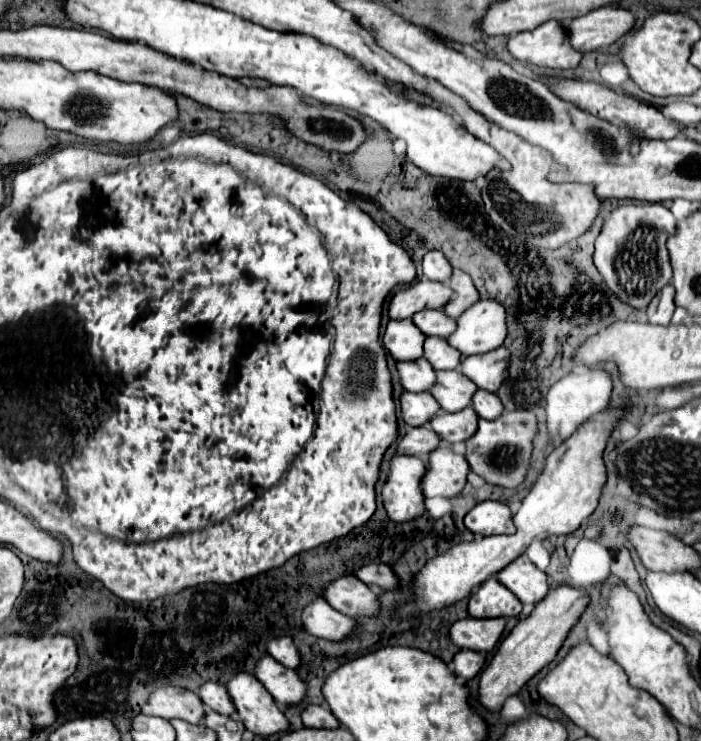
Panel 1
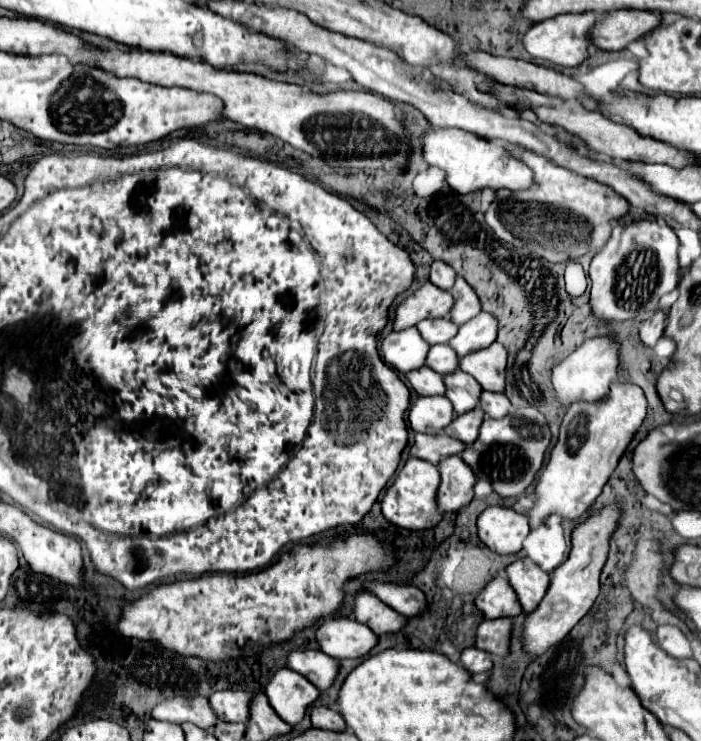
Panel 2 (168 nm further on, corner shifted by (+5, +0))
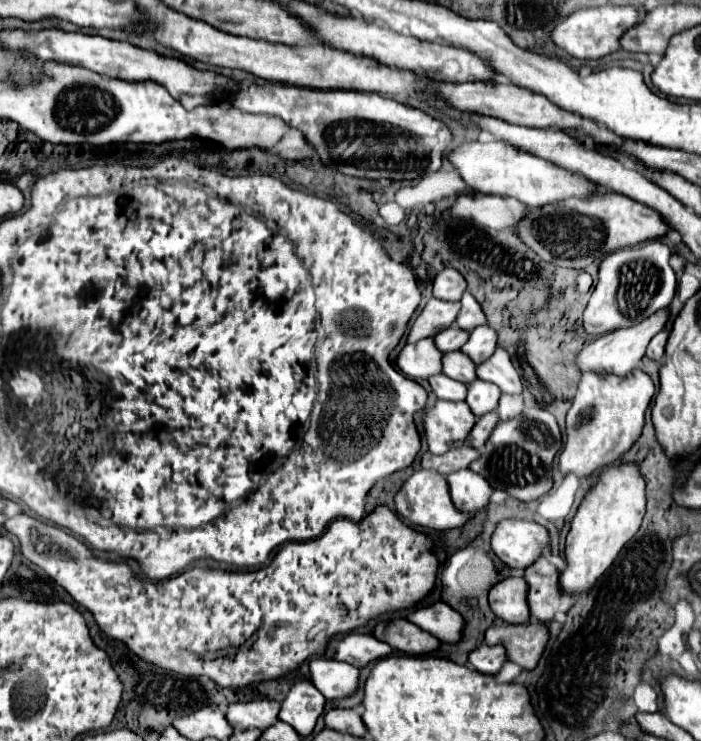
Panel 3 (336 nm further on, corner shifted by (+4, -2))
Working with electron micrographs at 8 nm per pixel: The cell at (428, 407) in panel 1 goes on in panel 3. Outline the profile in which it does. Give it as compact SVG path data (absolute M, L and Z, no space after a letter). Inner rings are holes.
M437 400L437 404L425 412L423 424L429 452L443 454L451 446L461 446L455 442L465 442L475 424L475 416L465 402Z

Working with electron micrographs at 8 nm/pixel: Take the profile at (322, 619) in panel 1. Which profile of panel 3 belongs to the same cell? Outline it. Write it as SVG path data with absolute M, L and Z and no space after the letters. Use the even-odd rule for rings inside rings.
M351 632L351 634L343 636L343 640L339 642L335 658L351 664L355 668L363 668L369 662L375 662L375 660L389 656L391 652L393 652L393 648L387 642L377 640L375 636Z

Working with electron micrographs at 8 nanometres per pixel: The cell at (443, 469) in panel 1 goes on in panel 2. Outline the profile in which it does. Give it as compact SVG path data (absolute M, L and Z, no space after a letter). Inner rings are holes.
M448 456L446 460L442 460L438 464L440 468L440 486L438 486L438 496L436 496L436 502L438 502L438 508L440 510L460 510L464 508L466 504L470 504L472 500L472 486L476 482L476 476L474 472L464 464L464 460L460 456Z

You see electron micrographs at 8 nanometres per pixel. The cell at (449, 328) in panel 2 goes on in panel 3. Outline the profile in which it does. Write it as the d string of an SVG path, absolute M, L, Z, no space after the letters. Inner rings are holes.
M451 324L447 330L443 330L443 332L439 332L439 334L435 336L435 346L437 346L443 354L447 354L447 352L461 350L461 346L467 342L467 338L469 338L469 332L459 330L459 326Z

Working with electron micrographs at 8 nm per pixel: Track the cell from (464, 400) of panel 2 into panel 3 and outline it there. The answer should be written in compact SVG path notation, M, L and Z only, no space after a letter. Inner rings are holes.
M475 380L475 382L467 384L467 388L469 388L467 404L475 416L483 416L487 412L493 412L495 406L499 406L501 390L495 384L485 382L485 380Z

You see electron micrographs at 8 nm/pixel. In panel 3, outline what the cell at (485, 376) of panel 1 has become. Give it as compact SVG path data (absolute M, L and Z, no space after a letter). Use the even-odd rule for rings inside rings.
M497 348L489 360L479 364L477 374L481 380L497 384L503 394L521 394L523 392L521 374L515 370L509 354L503 348Z

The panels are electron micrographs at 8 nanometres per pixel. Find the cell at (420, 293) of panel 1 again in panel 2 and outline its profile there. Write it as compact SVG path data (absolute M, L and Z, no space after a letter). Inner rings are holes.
M426 282L396 308L394 330L416 326L416 322L420 322L422 318L446 316L452 304L454 304L454 298L448 290L442 290L432 282Z

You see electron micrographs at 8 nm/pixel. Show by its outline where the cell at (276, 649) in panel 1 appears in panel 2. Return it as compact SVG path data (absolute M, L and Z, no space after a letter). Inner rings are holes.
M294 650L288 654L286 666L306 676L314 686L328 688L338 674L338 660L330 658L320 650Z

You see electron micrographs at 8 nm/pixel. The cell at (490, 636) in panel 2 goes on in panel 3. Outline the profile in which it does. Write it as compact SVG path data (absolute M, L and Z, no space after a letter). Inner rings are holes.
M535 620L529 624L501 624L491 626L485 632L485 644L503 644L507 648L509 660L533 670L541 660L545 646L549 642L549 626Z

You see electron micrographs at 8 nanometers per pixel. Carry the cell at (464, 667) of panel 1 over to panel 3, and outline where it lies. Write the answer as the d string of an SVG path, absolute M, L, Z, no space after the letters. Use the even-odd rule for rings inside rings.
M483 644L469 654L469 664L483 674L497 674L505 662L507 662L507 650L501 644L497 646Z

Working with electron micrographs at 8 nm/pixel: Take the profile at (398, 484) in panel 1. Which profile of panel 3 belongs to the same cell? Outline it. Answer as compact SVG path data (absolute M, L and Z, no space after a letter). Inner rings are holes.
M419 470L403 484L403 488L395 496L395 510L399 516L407 518L409 522L419 524L423 528L431 528L431 530L461 528L469 520L467 514L455 510L451 496L449 496L449 486L447 486L445 476L441 476L433 470Z

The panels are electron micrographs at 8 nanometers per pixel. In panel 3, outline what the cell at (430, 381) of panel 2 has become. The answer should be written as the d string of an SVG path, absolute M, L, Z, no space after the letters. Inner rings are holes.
M445 374L429 378L429 384L431 384L433 392L437 394L437 398L441 398L441 400L459 402L459 400L465 400L465 396L467 396L467 386L463 382L457 382L457 380L445 376Z

